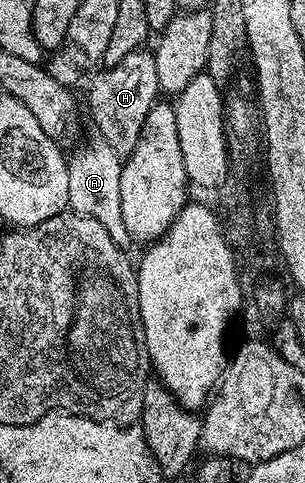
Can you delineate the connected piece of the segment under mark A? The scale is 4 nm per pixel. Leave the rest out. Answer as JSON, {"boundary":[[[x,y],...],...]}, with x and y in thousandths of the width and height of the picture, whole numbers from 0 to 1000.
{"boundary":[[[308,284],[289,304],[269,306],[246,325],[226,327],[223,429],[269,447],[308,449],[341,466],[377,505],[416,513],[430,505],[400,455],[397,350],[400,325],[374,317],[344,288]]]}

